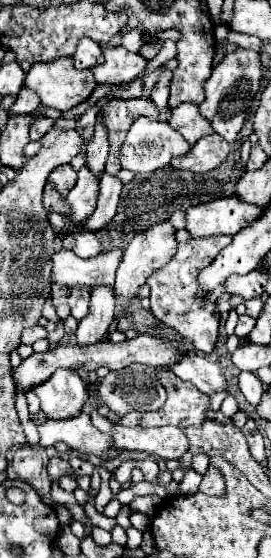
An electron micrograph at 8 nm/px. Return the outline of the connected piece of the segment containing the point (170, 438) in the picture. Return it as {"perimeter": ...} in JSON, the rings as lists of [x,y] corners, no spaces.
{"perimeter":[[[114,426],[114,448],[117,450],[146,450],[158,454],[166,460],[180,458],[188,452],[190,440],[178,426],[164,426],[164,428],[124,428]]]}

